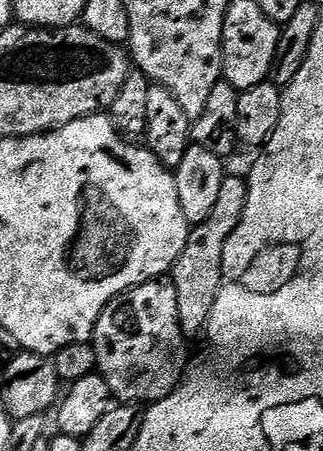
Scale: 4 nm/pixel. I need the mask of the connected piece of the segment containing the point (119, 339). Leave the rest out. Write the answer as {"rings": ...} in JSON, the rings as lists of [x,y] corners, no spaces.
{"rings":[[[156,279],[146,281],[144,285],[139,285],[135,289],[128,289],[121,296],[114,297],[103,308],[103,314],[97,319],[93,344],[95,346],[96,366],[112,378],[120,377],[121,380],[128,381],[127,389],[137,400],[154,403],[162,401],[164,397],[174,393],[175,388],[181,384],[185,376],[185,370],[189,365],[189,357],[187,361],[186,355],[183,354],[185,338],[179,322],[179,307],[175,286],[171,284],[170,280]]]}

